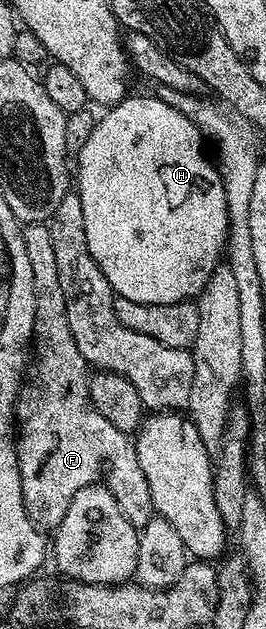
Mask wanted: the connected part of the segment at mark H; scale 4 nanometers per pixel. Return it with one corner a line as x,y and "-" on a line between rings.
130,94
124,100
112,105
106,112
109,113
98,119
95,130
91,130
91,138
87,138
83,150
75,157
75,191
83,202
83,226
87,234
87,250
91,258
95,258
99,270
103,270
103,278
107,278
107,282
113,287
116,295
131,298
131,302
147,302
148,304
170,304
180,300
193,300
200,296
211,274
218,264
222,263
223,253
226,251
227,241
231,236
227,194
221,175
217,173
216,163
210,157
209,160
205,157
207,144
201,135
201,130
195,122
191,122
191,118
183,118
179,110
167,106
167,102
163,102
156,94
149,94
149,96

